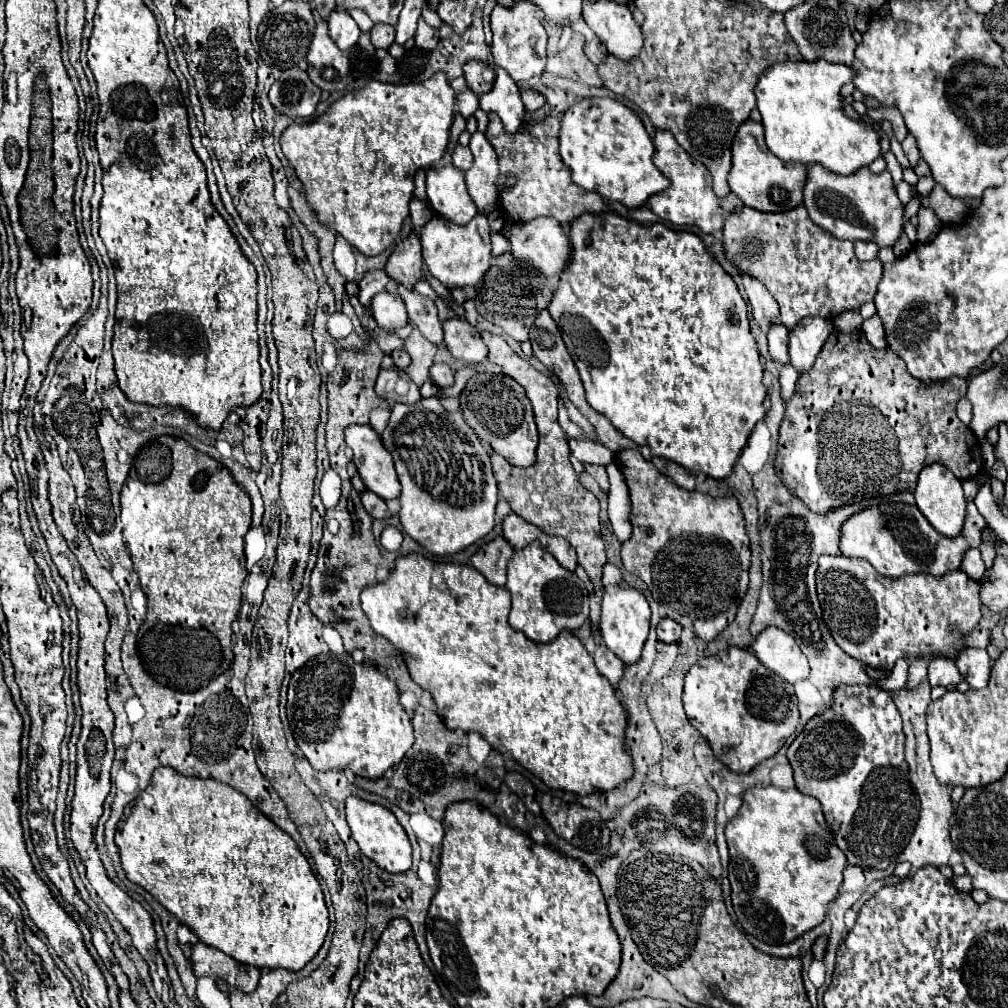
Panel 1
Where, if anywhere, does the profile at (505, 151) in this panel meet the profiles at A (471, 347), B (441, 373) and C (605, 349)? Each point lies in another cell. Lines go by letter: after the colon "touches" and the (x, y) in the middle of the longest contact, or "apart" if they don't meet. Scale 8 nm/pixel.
A: apart
B: apart
C: touches (585, 214)

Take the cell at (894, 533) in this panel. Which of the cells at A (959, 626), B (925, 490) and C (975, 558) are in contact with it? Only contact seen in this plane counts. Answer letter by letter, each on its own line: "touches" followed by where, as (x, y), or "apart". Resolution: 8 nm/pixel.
A: touches (900, 575)
B: touches (937, 530)
C: touches (965, 553)

